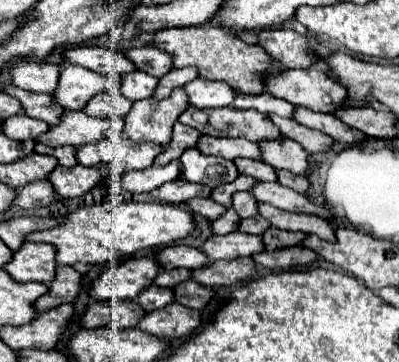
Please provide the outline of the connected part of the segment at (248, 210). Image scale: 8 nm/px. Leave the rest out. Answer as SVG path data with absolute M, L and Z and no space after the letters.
M248 191L236 193L236 195L232 197L232 207L236 209L236 213L238 213L242 219L244 219L244 217L254 217L254 215L258 213L256 205L258 205L258 201L256 201Z

